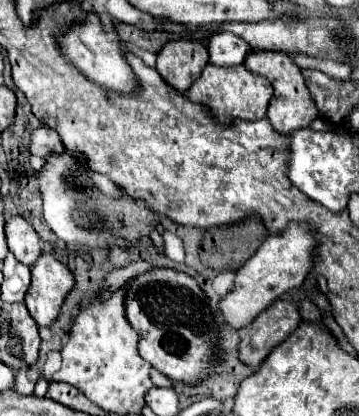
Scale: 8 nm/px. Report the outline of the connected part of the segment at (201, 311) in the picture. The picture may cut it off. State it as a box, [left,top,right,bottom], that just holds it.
[126,269,218,383]

